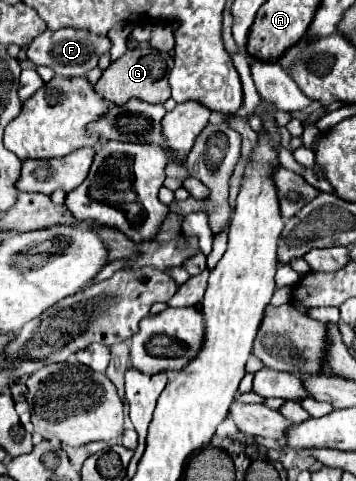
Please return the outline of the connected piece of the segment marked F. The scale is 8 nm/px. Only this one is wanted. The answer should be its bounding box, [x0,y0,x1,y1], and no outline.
[28,29,112,77]

